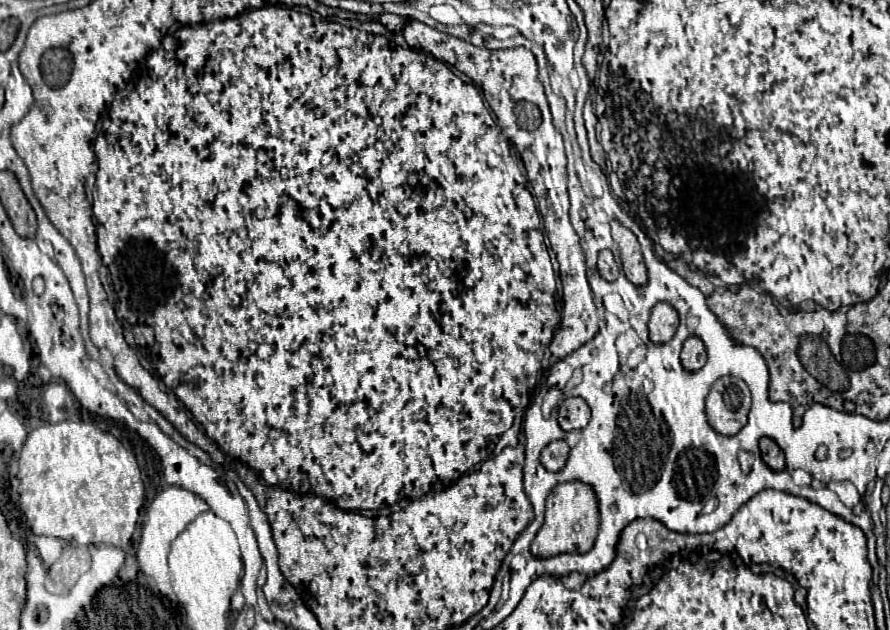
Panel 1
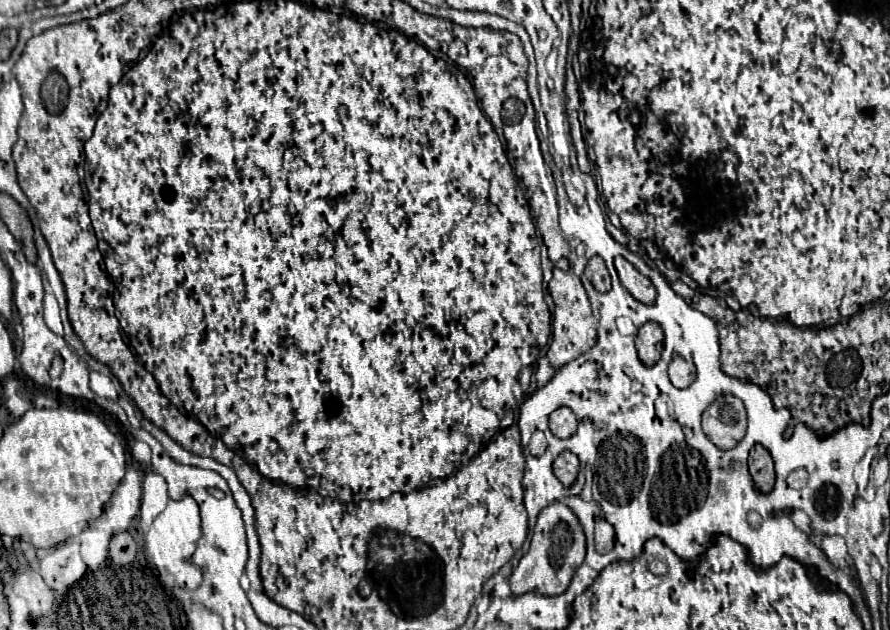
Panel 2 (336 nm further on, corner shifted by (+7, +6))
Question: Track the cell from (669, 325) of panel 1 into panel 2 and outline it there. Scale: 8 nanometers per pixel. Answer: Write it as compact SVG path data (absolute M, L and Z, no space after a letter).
M649 321L639 329L635 343L639 359L645 365L655 365L663 351L663 329L655 321Z

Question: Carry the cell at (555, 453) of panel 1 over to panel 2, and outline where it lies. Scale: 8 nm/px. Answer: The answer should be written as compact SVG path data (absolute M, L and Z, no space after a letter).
M563 451L555 461L553 461L553 471L557 475L557 479L569 487L573 485L577 473L579 473L579 459L571 453L571 451Z

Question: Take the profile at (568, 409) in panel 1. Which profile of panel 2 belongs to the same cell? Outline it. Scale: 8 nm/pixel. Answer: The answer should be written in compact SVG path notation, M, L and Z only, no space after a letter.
M559 407L549 415L549 429L559 439L571 437L577 431L577 425L579 425L579 419L569 407Z

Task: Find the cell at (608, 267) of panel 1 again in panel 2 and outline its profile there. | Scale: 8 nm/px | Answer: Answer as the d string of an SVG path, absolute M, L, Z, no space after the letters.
M591 257L587 267L585 267L585 275L589 277L589 281L593 283L593 287L599 291L599 293L605 293L611 289L611 277L609 277L609 271L605 267L605 261L601 257Z

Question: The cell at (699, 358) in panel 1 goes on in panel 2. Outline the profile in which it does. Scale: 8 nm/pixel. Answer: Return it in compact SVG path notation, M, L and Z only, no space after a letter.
M673 357L673 361L669 363L669 379L675 387L685 389L695 381L697 373L695 373L695 365L691 361L685 361L683 357Z

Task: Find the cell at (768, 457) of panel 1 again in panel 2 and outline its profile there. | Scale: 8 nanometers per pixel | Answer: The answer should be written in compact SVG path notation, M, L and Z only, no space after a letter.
M755 445L749 451L749 471L757 483L757 489L769 493L775 485L775 469L769 451L763 445Z

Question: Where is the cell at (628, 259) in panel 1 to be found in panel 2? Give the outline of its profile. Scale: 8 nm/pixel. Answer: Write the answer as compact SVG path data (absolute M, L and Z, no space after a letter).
M615 257L615 269L617 269L617 275L621 279L621 285L641 303L647 303L651 305L655 301L655 287L651 285L651 281L641 275L625 257Z

